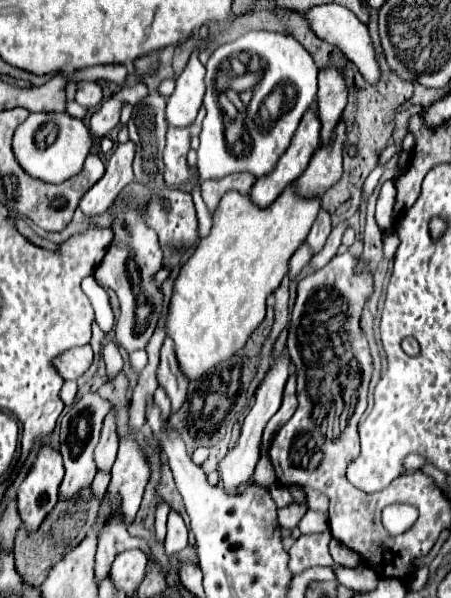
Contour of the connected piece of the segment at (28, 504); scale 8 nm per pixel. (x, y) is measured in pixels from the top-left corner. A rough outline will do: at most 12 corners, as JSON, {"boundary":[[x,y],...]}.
{"boundary":[[44,445],[18,489],[32,531],[58,501],[64,465]]}

